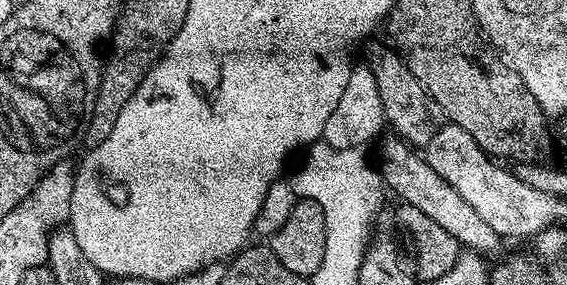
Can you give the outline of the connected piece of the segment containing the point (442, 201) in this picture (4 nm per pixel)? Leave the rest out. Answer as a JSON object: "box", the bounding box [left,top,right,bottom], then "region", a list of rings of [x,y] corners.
{"box":[380,133,503,261],"region":[[[393,133],[387,134],[381,143],[380,174],[383,184],[389,190],[391,187],[407,203],[405,206],[409,210],[424,213],[424,217],[432,217],[432,221],[436,221],[440,229],[445,229],[451,237],[456,237],[459,248],[474,251],[487,261],[503,254],[503,236],[498,235],[492,225],[487,225],[480,218],[480,213],[476,213],[476,209],[472,209],[472,205],[468,205],[468,201],[464,201],[460,193],[456,193],[456,189],[452,189],[448,181],[444,181],[444,177],[440,177],[440,173],[436,173],[436,169],[426,163],[415,148]]]}

